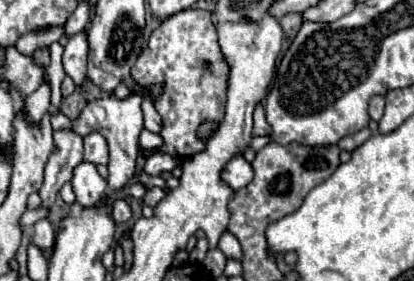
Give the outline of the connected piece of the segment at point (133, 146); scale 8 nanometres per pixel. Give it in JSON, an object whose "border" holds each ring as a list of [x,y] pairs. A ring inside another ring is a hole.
{"border":[[[131,94],[125,100],[117,100],[115,96],[105,98],[105,100],[93,100],[89,102],[81,116],[77,120],[69,120],[63,112],[51,112],[51,126],[53,130],[59,128],[71,128],[75,130],[79,136],[85,136],[89,132],[99,132],[105,136],[107,144],[109,144],[109,178],[107,184],[113,190],[119,190],[123,186],[127,186],[127,182],[131,180],[131,176],[135,174],[135,160],[139,154],[139,134],[143,130],[143,112],[141,112],[141,94]]]}

